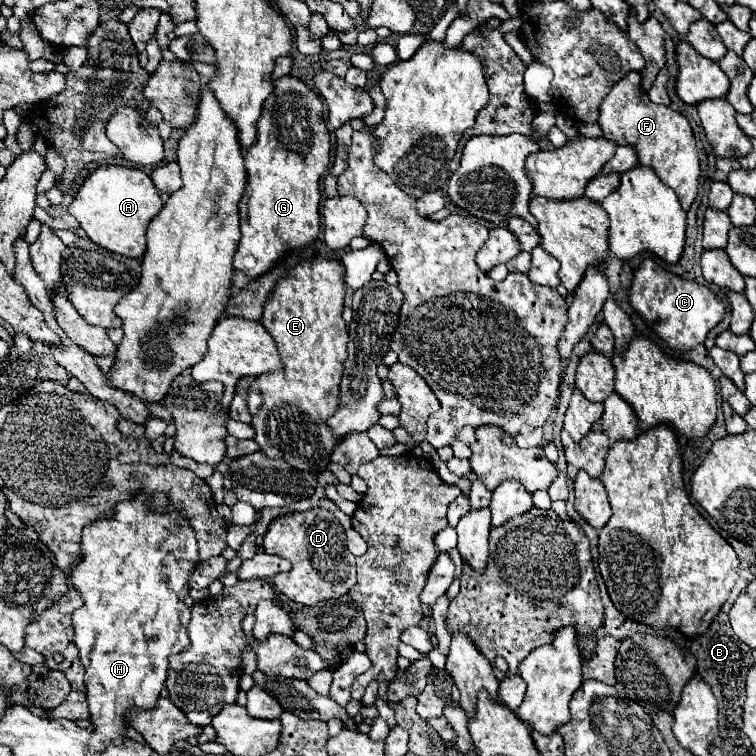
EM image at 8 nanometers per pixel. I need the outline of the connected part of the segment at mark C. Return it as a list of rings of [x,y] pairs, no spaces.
[[[646,257],[634,273],[630,303],[644,317],[644,321],[650,323],[654,331],[676,351],[688,351],[702,343],[708,331],[726,315],[726,305],[714,291],[666,271],[656,263],[654,257]]]

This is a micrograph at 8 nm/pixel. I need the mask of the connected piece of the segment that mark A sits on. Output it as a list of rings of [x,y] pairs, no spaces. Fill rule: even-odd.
[[[102,165],[94,169],[78,193],[74,195],[68,211],[80,221],[88,237],[114,253],[140,259],[146,251],[146,227],[154,215],[162,209],[162,199],[150,179],[142,169],[122,167],[122,165]]]

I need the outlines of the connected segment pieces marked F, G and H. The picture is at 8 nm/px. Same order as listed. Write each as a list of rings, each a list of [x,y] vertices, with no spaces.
[[[638,71],[628,73],[622,77],[608,97],[604,97],[600,105],[598,123],[606,139],[612,139],[618,145],[634,145],[638,151],[638,159],[646,167],[654,167],[656,175],[662,183],[672,187],[688,211],[692,201],[698,193],[698,177],[700,177],[700,163],[694,145],[692,127],[682,113],[674,111],[668,105],[654,105],[648,95],[642,91],[642,77]]]
[[[286,75],[274,83],[274,93],[264,101],[262,115],[256,123],[256,143],[246,151],[248,187],[240,199],[240,229],[242,239],[234,255],[234,267],[256,279],[270,271],[286,251],[304,249],[314,243],[320,233],[320,177],[330,163],[330,133],[322,117],[320,97],[300,79]]]
[[[146,493],[116,503],[112,517],[98,519],[84,527],[82,559],[72,569],[70,579],[84,599],[84,605],[72,613],[72,629],[74,643],[80,649],[80,661],[86,667],[86,695],[92,715],[90,721],[94,723],[92,751],[102,751],[104,743],[122,743],[126,729],[124,713],[130,707],[152,709],[166,681],[168,657],[190,647],[190,609],[184,599],[190,593],[190,577],[198,563],[198,541],[188,519],[184,519],[178,509],[168,513],[150,511]]]

